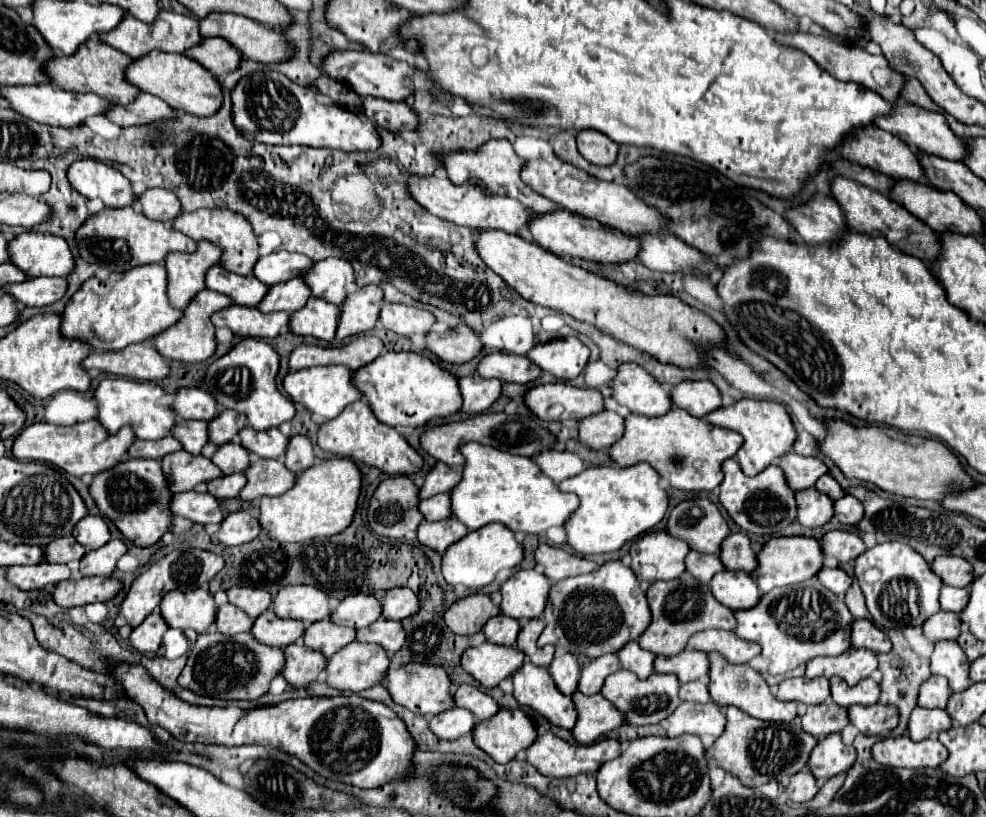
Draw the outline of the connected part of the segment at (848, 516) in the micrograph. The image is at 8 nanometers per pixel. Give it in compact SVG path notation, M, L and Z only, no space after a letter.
M845 495L835 501L835 517L843 525L855 527L863 519L863 503L851 495Z

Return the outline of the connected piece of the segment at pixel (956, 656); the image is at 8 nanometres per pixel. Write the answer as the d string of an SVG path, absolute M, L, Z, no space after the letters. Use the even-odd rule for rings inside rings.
M957 641L935 643L931 673L945 677L953 691L965 691L969 687L969 661Z

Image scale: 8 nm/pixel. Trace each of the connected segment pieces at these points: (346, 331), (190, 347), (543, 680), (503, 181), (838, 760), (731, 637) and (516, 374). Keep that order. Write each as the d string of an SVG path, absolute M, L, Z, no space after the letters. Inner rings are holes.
M367 285L349 293L345 305L341 307L335 339L345 341L347 337L371 331L379 319L381 303L383 303L383 291L377 285Z
M205 289L201 291L191 303L189 307L183 311L183 319L179 323L175 323L173 327L165 329L163 333L159 333L157 337L151 339L151 343L155 345L155 349L171 359L171 361L183 361L183 363L199 363L199 361L207 361L215 349L217 349L217 341L215 341L215 325L211 321L211 315L217 313L219 309L227 309L229 305L233 305L233 301L217 291Z
M525 661L519 673L511 675L511 681L515 685L513 695L519 705L535 709L557 727L573 729L577 721L575 703L569 695L559 693L547 669L535 667L531 661Z
M491 139L485 145L473 149L473 151L451 151L447 155L439 153L437 159L445 165L445 171L449 175L449 179L453 183L465 183L467 177L469 179L479 179L487 185L487 189L495 195L503 195L503 197L511 197L521 201L527 209L531 209L533 213L551 213L557 205L553 201L549 201L547 197L535 193L527 183L521 181L519 177L519 169L523 167L523 159L519 155L515 155L513 145L507 139Z
M831 733L829 737L821 739L811 753L809 769L815 779L829 779L839 773L847 773L855 763L857 751L841 741L839 733Z
M715 629L695 633L689 639L689 647L705 653L717 651L731 663L747 663L761 653L757 643L739 639L733 631L715 631Z
M491 353L485 355L477 367L481 377L499 379L503 383L521 383L527 385L541 375L541 369L521 355L509 353Z

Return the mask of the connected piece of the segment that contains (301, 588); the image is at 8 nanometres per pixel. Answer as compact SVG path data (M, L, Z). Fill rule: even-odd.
M289 585L275 595L273 611L283 619L301 619L311 625L331 615L329 595L313 585Z

